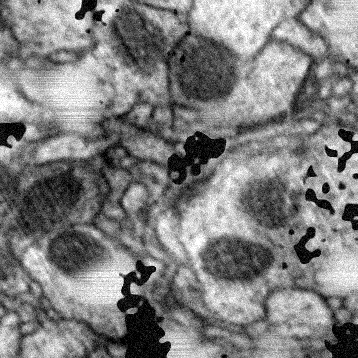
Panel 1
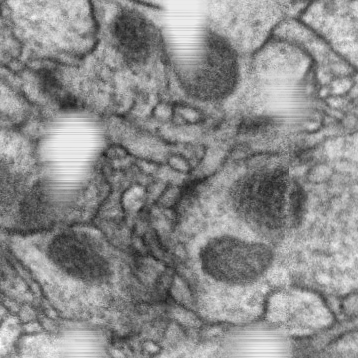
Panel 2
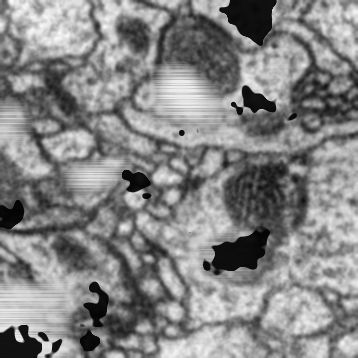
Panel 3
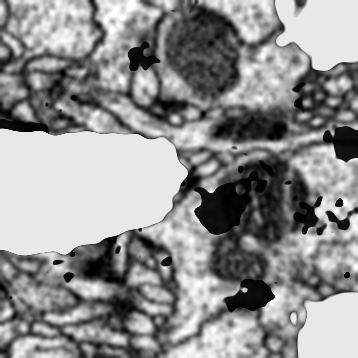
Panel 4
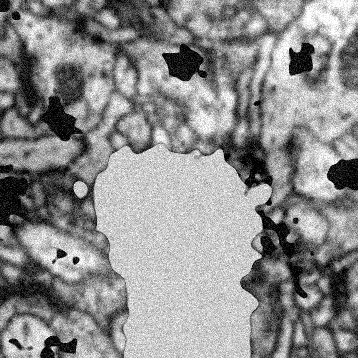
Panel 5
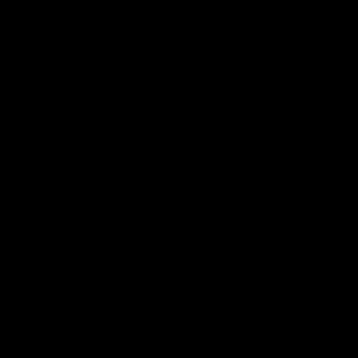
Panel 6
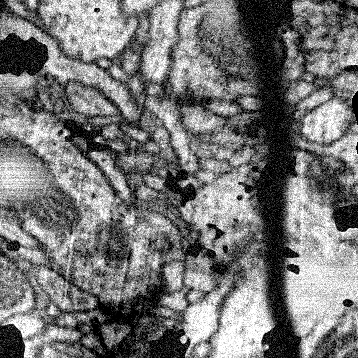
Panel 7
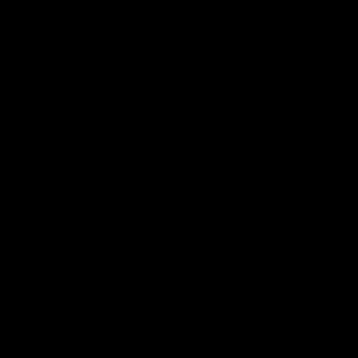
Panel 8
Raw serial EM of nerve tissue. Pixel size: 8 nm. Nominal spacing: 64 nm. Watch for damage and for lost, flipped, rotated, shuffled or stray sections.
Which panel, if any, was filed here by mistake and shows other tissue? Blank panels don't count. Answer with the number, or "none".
5

